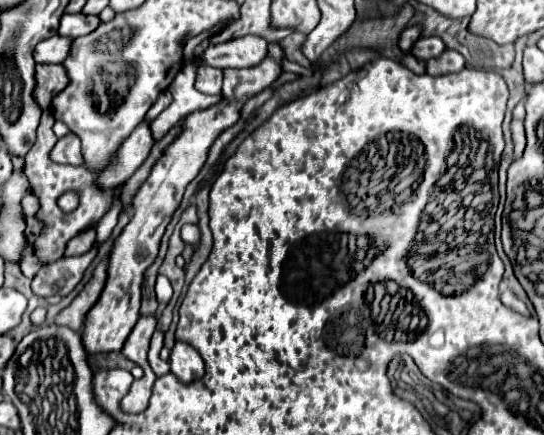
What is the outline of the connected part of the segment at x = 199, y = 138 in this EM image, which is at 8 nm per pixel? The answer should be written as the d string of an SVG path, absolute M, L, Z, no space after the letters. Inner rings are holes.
M272 42L268 45L267 58L259 64L259 66L253 66L253 68L223 68L223 96L225 96L225 102L209 108L209 110L201 110L201 112L193 112L187 116L185 120L185 130L183 134L165 150L165 154L161 156L161 160L153 166L153 172L151 176L147 178L147 182L139 188L139 192L135 194L133 198L133 216L131 216L131 222L125 226L125 230L121 232L121 236L115 240L113 244L113 250L111 250L111 256L109 256L109 266L107 266L107 282L105 282L105 288L99 296L99 300L95 302L95 306L87 312L87 318L85 318L85 326L83 326L83 346L87 350L87 354L101 354L101 352L119 352L129 336L129 332L133 330L135 322L139 320L139 304L141 304L141 282L143 282L143 274L145 270L149 268L149 264L155 260L157 256L157 250L159 250L159 242L161 242L161 236L171 220L171 214L175 212L175 208L179 206L181 198L183 198L183 192L185 192L185 186L197 176L197 172L201 170L205 158L207 158L207 150L209 146L213 144L213 140L217 138L217 134L229 126L233 126L239 118L239 110L243 108L243 104L255 96L257 92L265 90L267 86L273 84L273 80L277 80L277 76L281 74L281 62L283 58L283 52L281 52L281 46L278 42Z

